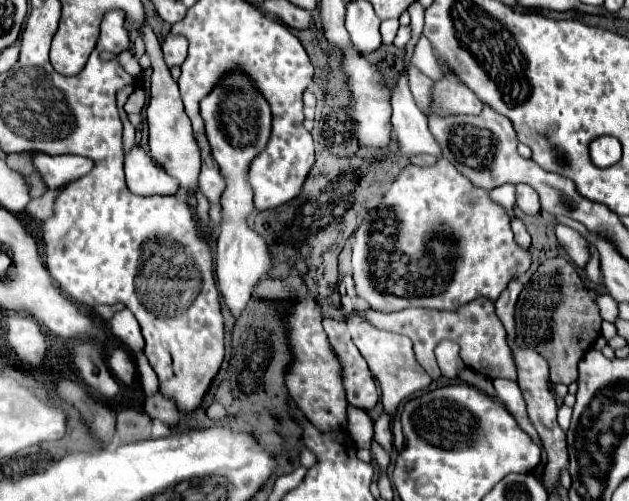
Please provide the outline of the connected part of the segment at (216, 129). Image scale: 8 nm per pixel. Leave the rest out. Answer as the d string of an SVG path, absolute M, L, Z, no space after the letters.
M231 73L211 91L211 95L201 101L201 117L205 119L205 131L213 157L227 181L221 195L223 223L215 247L215 275L223 303L229 307L231 315L239 319L251 299L253 285L273 267L273 255L267 243L247 225L247 217L253 211L253 191L245 177L247 165L267 143L271 131L271 111L267 101L259 97L259 91L251 85L251 81L247 81L245 75Z

